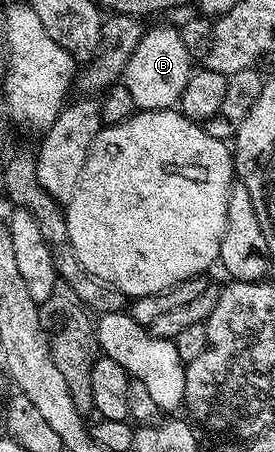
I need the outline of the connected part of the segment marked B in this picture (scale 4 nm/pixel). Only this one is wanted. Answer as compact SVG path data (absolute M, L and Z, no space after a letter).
M161 23L158 29L146 28L139 47L129 56L123 83L131 91L131 99L138 110L172 109L180 102L189 82L191 55L183 47L180 28Z

